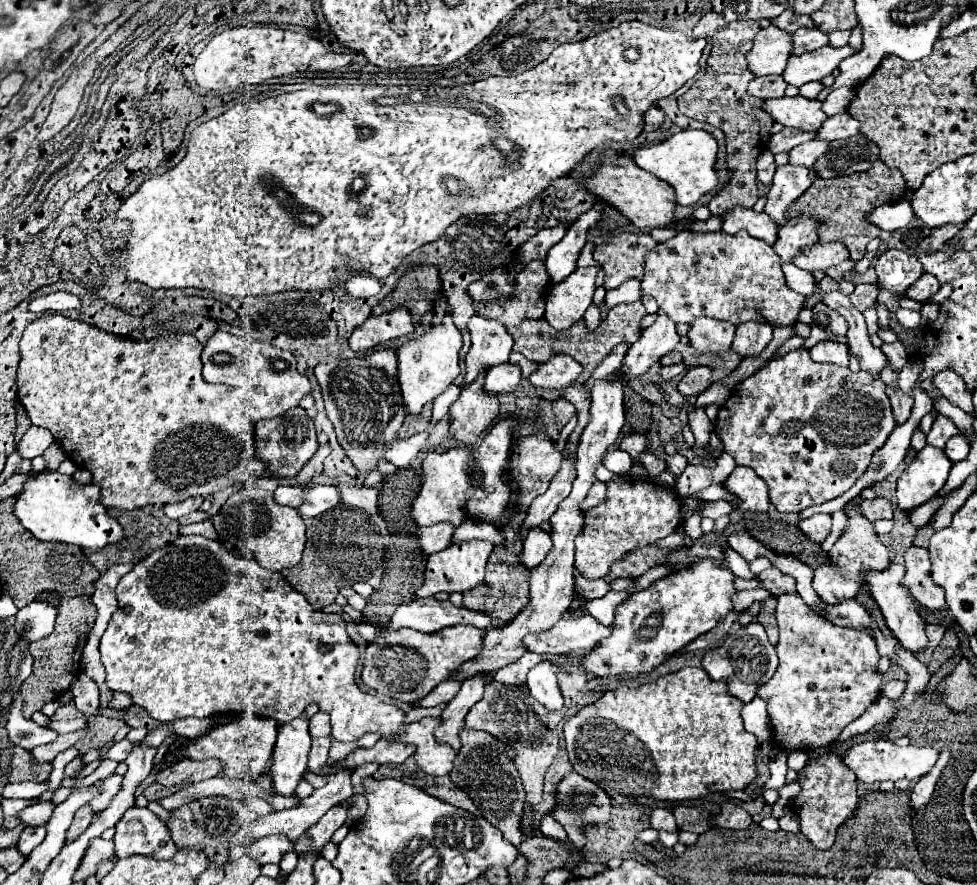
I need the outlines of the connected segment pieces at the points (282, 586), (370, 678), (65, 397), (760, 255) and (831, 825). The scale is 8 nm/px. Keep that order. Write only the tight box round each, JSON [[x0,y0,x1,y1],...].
[[99,536,453,776],[361,626,483,704],[17,314,271,512],[641,230,805,326],[791,754,857,850]]

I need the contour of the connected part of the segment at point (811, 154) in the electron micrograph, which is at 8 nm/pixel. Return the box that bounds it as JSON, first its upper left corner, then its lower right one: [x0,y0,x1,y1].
[789,140,829,168]

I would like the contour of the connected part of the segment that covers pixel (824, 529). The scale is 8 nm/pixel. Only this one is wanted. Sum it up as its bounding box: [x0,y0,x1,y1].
[799,514,831,544]

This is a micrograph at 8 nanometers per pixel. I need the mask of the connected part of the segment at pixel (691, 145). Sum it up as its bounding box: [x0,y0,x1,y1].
[633,130,717,206]

